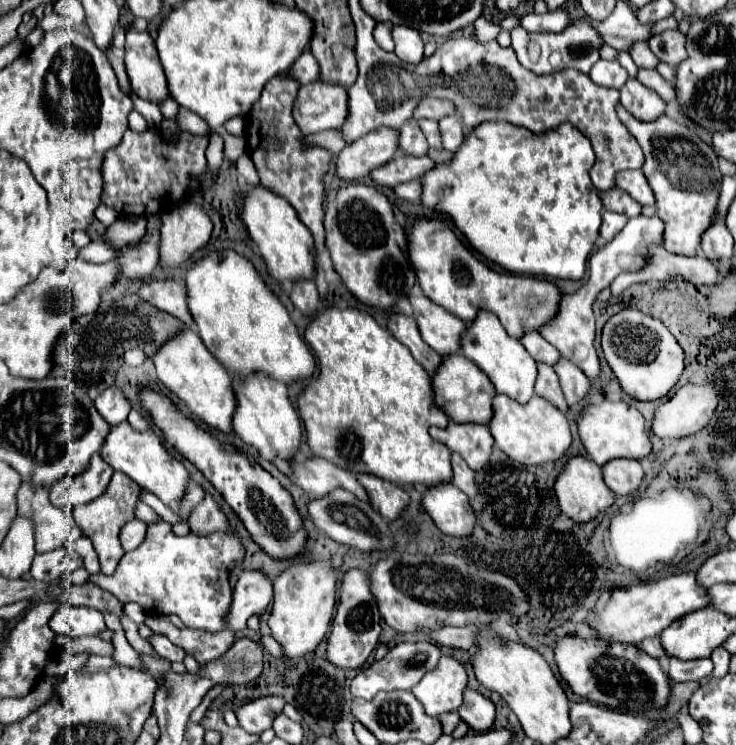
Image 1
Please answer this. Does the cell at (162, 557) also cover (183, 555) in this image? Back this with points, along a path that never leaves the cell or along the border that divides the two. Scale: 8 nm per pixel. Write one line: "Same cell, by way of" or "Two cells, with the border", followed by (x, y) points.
Same cell, by way of (175, 547)

